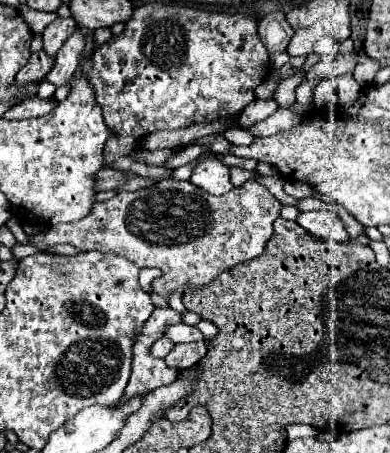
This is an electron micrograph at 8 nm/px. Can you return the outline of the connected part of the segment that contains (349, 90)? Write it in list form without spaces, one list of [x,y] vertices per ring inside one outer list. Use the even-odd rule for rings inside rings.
[[[351,73],[339,75],[337,85],[339,85],[339,105],[341,107],[351,107],[361,93],[361,87],[357,87],[355,77]]]

